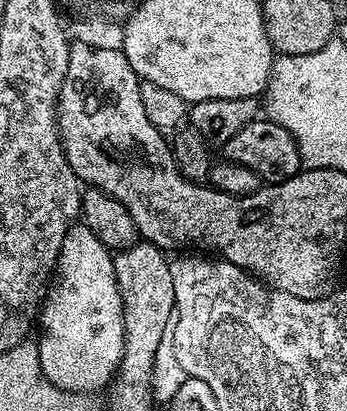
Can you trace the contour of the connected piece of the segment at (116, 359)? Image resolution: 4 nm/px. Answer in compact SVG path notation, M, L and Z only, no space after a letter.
M82 222L73 224L66 238L62 238L62 250L56 259L54 275L38 312L38 347L42 374L46 374L46 378L54 382L54 386L67 392L99 393L111 385L112 378L119 369L124 353L124 311L122 294L114 278L112 257L110 249L102 246L98 238L94 238L94 230L90 230Z

